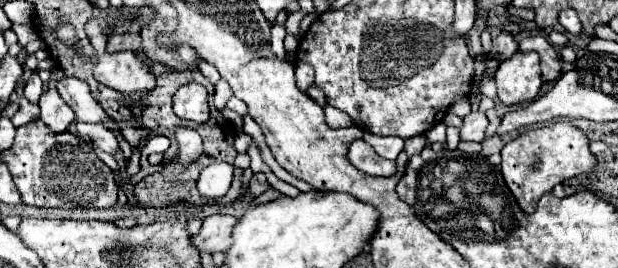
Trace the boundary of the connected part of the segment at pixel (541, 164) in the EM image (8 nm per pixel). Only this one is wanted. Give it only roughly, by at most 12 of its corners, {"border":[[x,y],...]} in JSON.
{"border":[[567,121],[501,151],[503,179],[529,215],[597,159]]}

